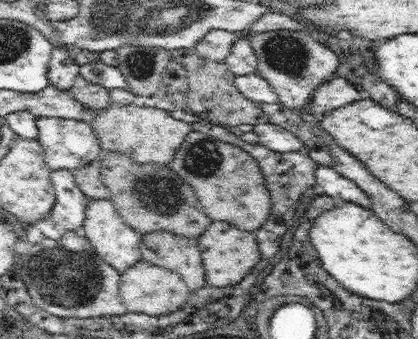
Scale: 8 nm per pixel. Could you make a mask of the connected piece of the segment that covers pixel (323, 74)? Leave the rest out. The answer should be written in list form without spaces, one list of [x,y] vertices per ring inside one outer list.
[[[275,29],[251,33],[246,38],[252,48],[257,72],[267,79],[268,86],[277,94],[280,106],[298,109],[303,101],[312,95],[316,85],[334,77],[339,66],[338,57],[332,50],[318,43],[301,29]]]

